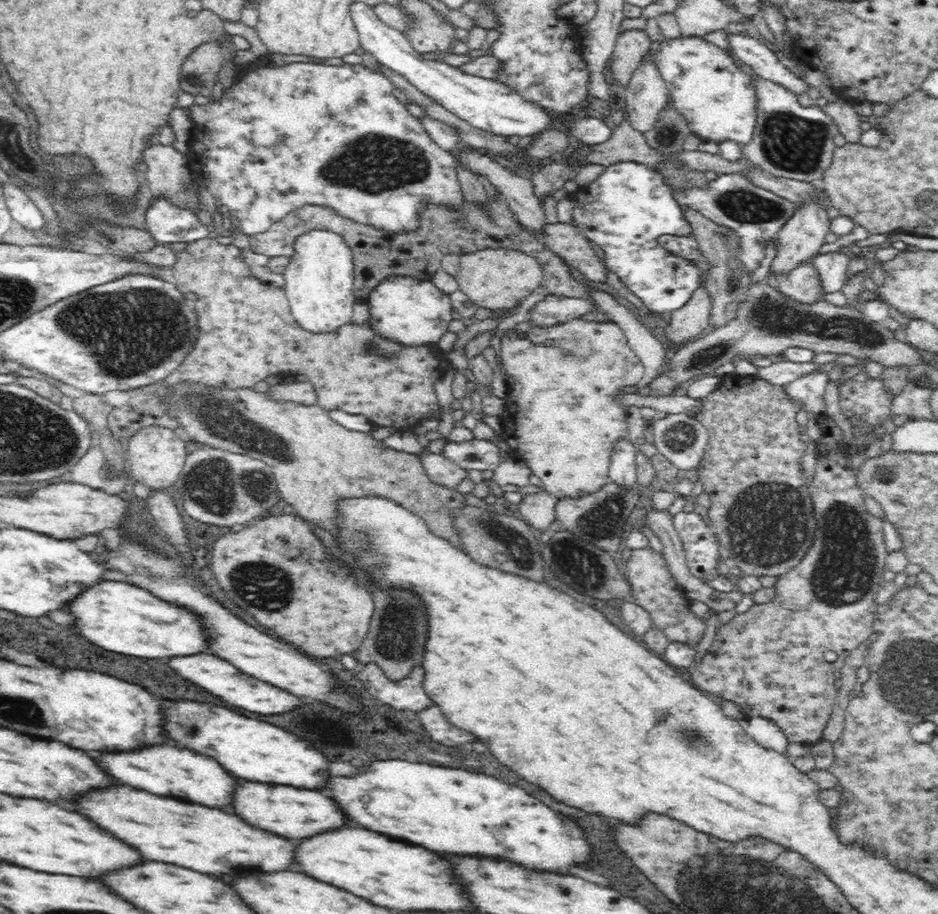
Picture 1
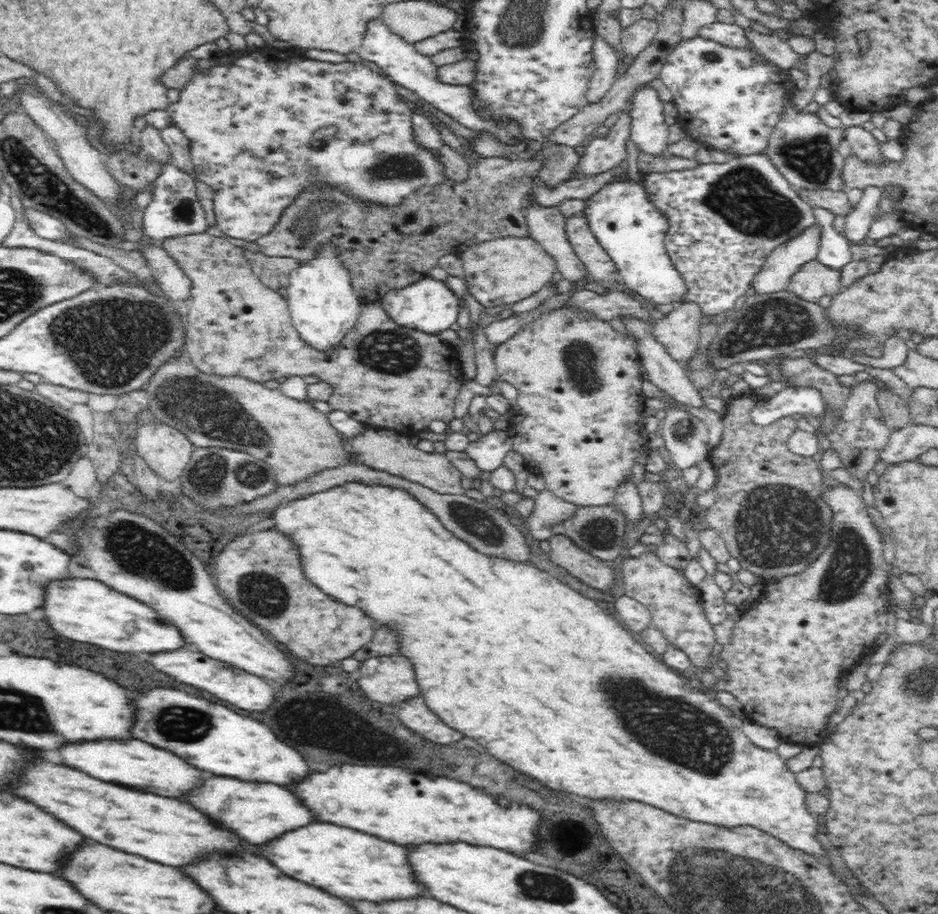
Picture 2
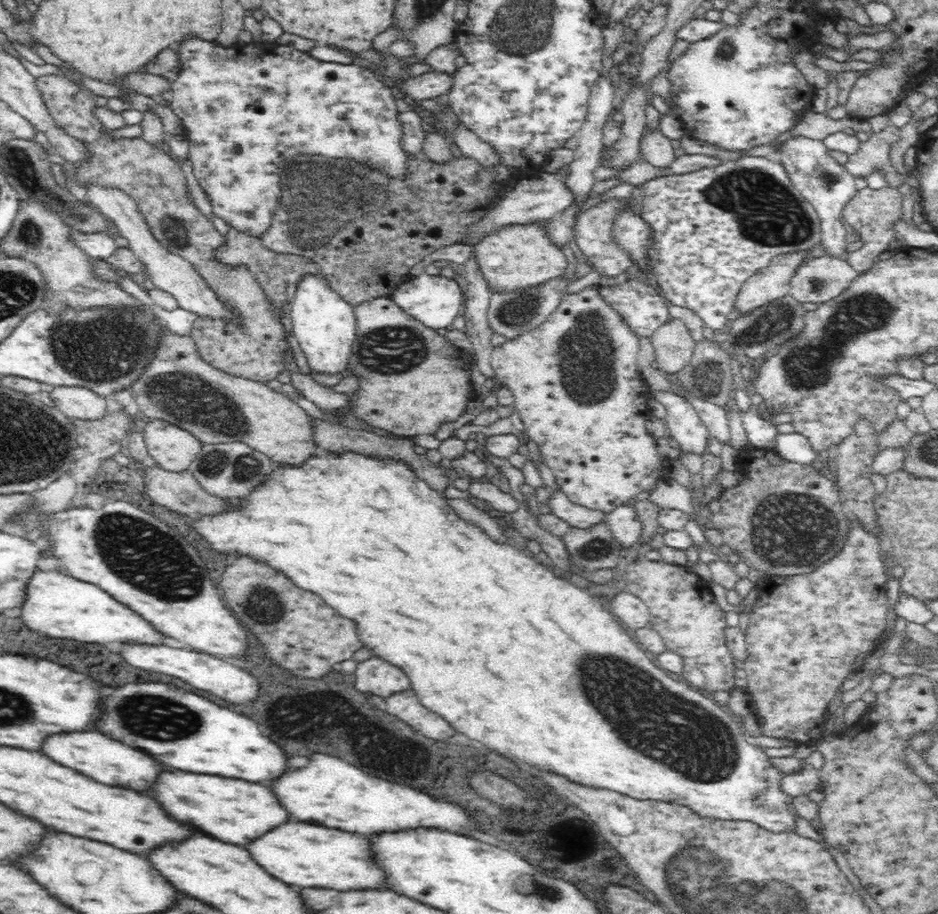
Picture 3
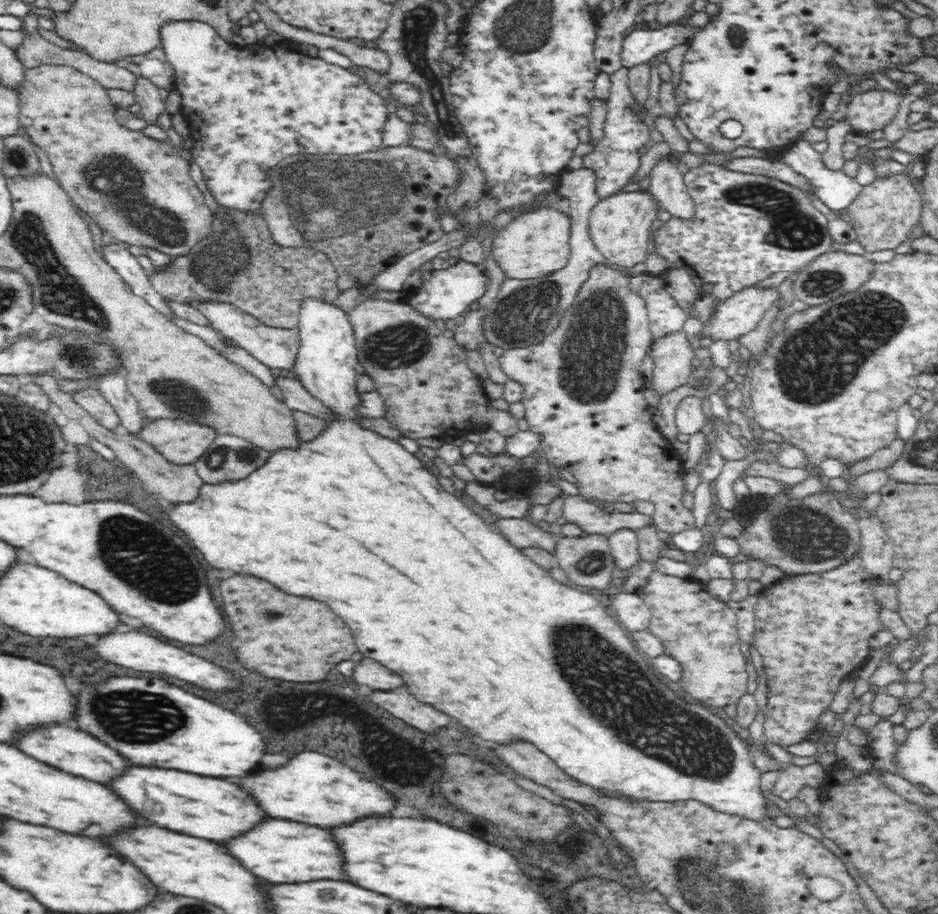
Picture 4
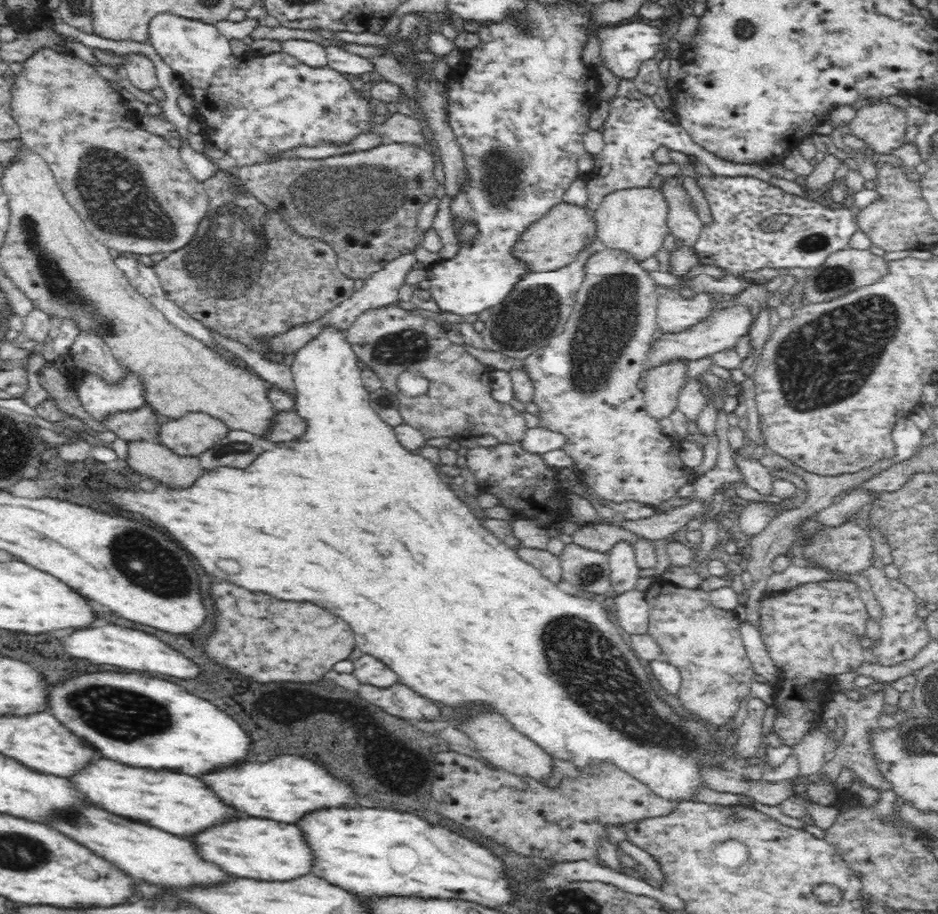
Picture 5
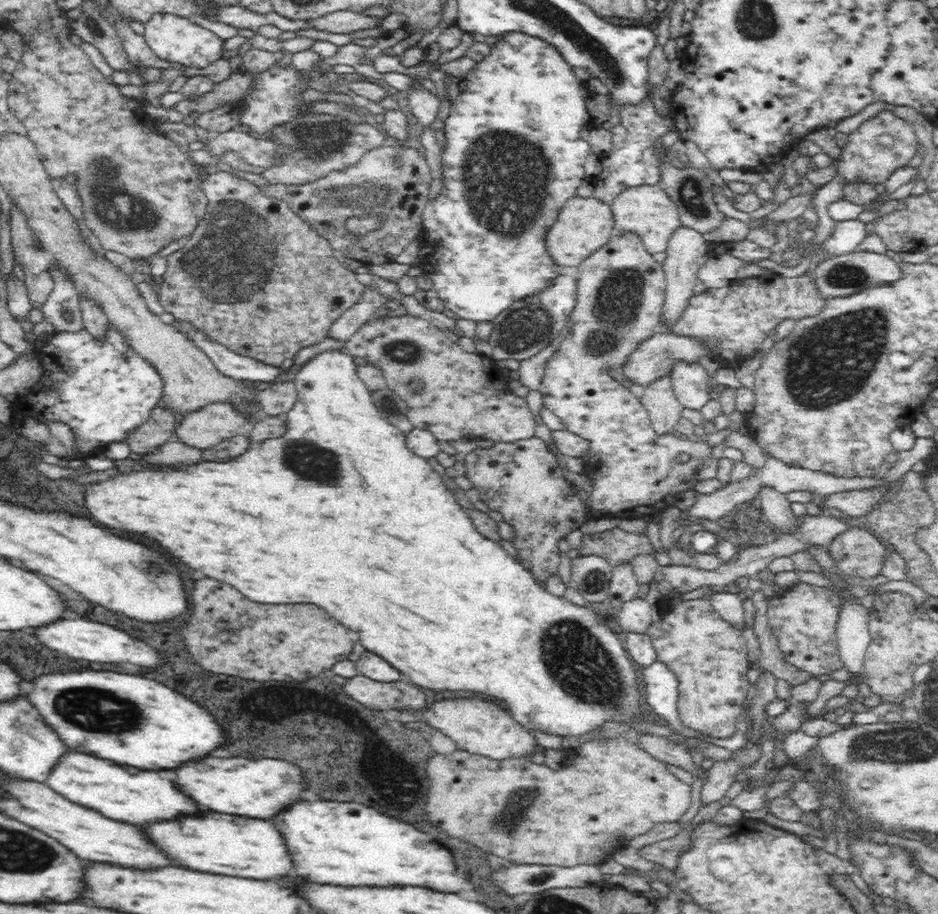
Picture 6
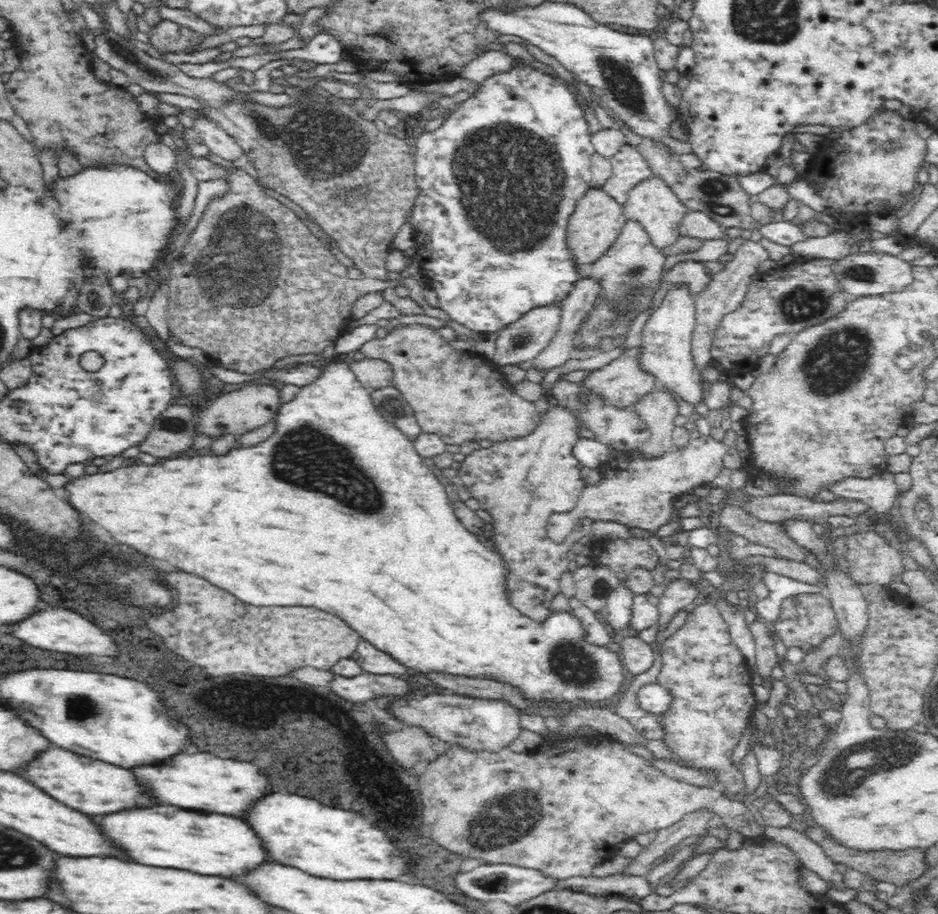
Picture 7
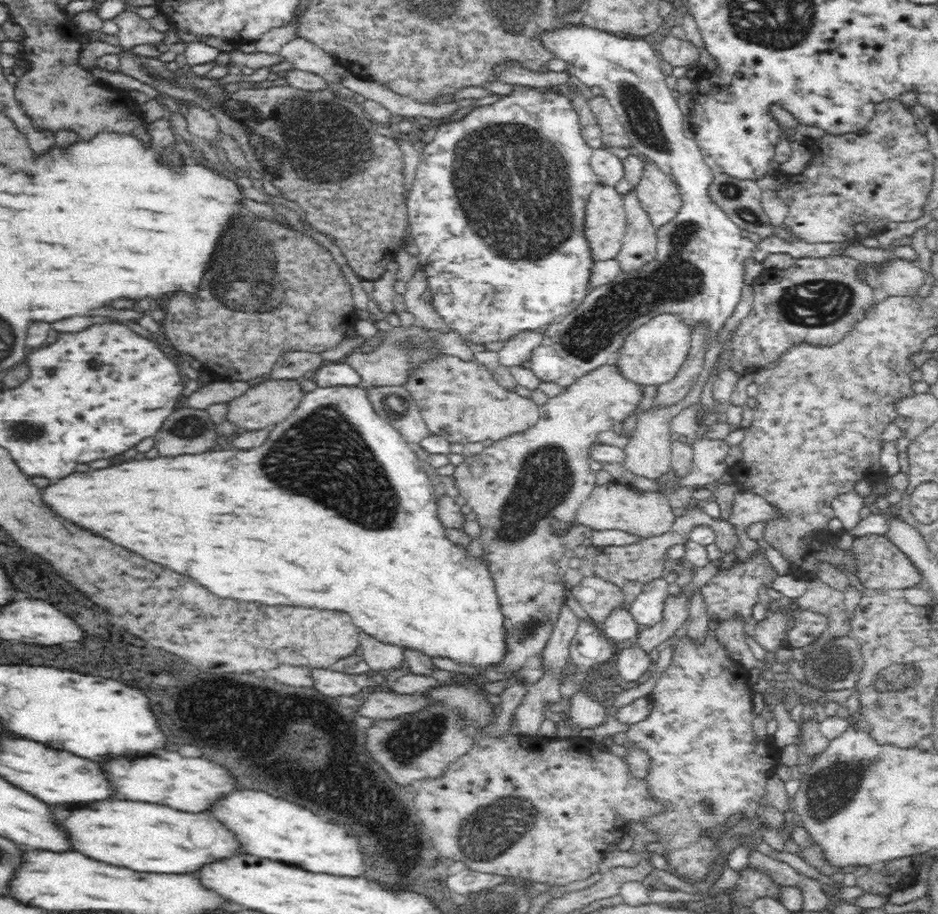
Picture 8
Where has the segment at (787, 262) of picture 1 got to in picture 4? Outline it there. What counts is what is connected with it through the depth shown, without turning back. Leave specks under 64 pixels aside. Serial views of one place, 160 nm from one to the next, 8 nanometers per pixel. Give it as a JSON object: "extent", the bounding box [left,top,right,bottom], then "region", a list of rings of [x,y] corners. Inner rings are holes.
{"extent":[698,285,780,342],"region":[[[755,285],[734,293],[731,297],[718,302],[714,306],[716,312],[703,324],[704,328],[700,330],[698,340],[712,340],[712,342],[724,340],[724,342],[732,342],[732,340],[752,332],[758,326],[758,322],[762,320],[766,310],[778,298],[780,298],[780,295],[777,288],[762,288]]]}

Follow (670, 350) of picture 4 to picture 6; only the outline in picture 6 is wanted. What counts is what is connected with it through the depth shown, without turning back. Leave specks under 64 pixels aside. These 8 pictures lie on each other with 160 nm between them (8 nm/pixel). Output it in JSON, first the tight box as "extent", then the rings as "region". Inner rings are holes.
{"extent":[639,376,684,436],"region":[[[668,376],[644,387],[639,401],[648,411],[651,426],[660,436],[672,432],[684,409],[674,394]]]}

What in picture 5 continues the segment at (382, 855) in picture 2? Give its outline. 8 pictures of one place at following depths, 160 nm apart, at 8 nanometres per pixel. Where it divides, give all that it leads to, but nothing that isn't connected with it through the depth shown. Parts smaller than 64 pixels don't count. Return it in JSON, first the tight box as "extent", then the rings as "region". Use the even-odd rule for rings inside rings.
{"extent":[192,818,312,880],"region":[[[238,818],[208,826],[206,830],[192,836],[192,844],[198,856],[218,866],[222,872],[254,878],[254,880],[292,880],[310,872],[312,856],[302,844],[302,836],[294,824],[278,824],[274,820]]]}

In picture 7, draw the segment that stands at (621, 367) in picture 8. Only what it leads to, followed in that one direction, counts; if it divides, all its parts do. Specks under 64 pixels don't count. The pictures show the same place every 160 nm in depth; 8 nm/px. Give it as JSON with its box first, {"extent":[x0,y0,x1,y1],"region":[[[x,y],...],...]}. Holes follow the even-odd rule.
{"extent":[637,286,706,405],"region":[[[685,286],[668,290],[660,305],[649,317],[643,327],[641,336],[642,343],[638,347],[637,354],[638,366],[646,374],[653,376],[657,384],[662,384],[667,387],[669,391],[680,396],[682,400],[694,405],[698,404],[698,402],[702,402],[706,390],[706,386],[702,383],[701,369],[698,368],[693,361],[691,348],[695,324],[695,297],[685,289]]]}

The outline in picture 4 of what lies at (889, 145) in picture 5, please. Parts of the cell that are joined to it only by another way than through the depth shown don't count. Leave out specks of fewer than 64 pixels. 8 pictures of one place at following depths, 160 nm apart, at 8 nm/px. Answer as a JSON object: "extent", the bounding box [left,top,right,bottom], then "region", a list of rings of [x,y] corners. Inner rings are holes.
{"extent":[844,90,902,136],"region":[[[885,90],[860,91],[848,98],[844,120],[848,121],[854,133],[864,136],[870,132],[883,132],[888,124],[894,122],[902,104],[900,96]]]}

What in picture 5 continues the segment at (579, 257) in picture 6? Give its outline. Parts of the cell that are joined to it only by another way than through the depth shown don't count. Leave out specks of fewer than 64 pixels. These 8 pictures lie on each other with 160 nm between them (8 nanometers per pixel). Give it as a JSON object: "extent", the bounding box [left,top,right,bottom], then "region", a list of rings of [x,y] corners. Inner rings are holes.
{"extent":[516,203,598,272],"region":[[[567,203],[556,204],[544,219],[533,224],[516,246],[516,253],[531,268],[532,272],[559,270],[573,264],[582,251],[596,242],[598,227],[592,210],[585,205]]]}

